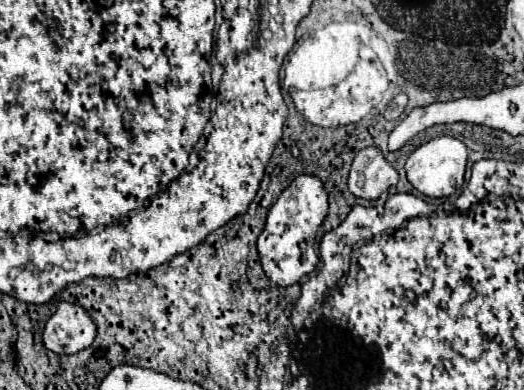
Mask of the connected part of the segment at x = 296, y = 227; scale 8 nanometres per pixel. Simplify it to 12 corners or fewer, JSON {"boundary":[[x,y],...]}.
{"boundary":[[297,176],[257,240],[271,282],[315,270],[327,216],[319,178]]}

